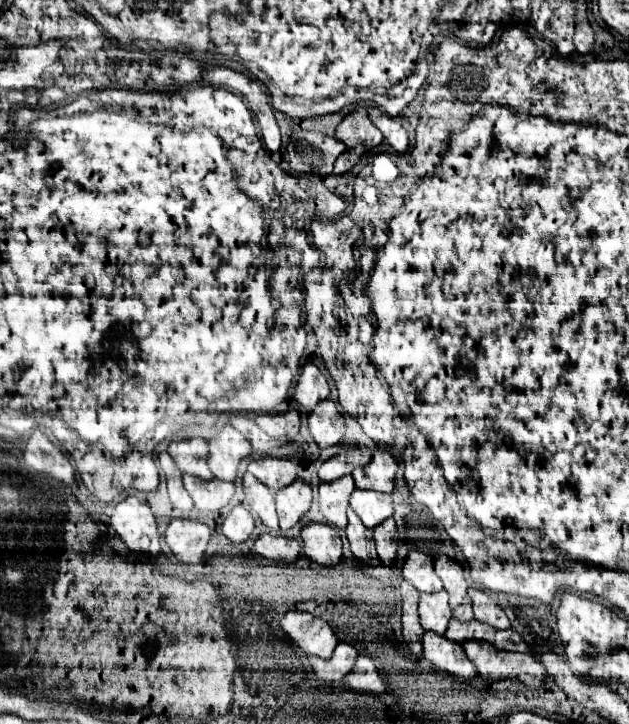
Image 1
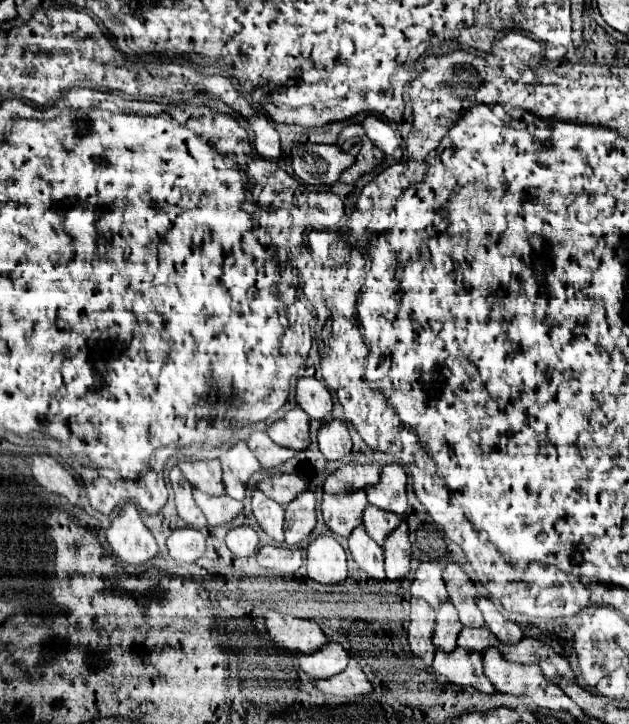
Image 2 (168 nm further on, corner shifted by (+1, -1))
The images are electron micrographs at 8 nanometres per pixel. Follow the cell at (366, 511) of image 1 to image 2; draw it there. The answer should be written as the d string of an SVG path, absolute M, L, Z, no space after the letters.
M368 506L364 510L364 528L366 532L382 546L386 536L398 528L398 524L402 522L400 516L392 514L392 512L386 512L382 508L374 508L374 506Z

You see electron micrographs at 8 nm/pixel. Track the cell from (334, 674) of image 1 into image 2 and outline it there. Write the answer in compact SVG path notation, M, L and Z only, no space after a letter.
M326 642L318 652L300 656L300 668L308 674L308 678L330 678L340 674L348 666L350 654L344 646L336 642Z

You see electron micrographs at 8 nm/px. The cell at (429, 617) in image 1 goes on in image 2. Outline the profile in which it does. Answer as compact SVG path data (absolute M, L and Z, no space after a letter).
M444 602L436 612L436 632L434 632L434 646L442 652L452 652L458 644L458 634L464 628L458 620L458 612L450 602Z

